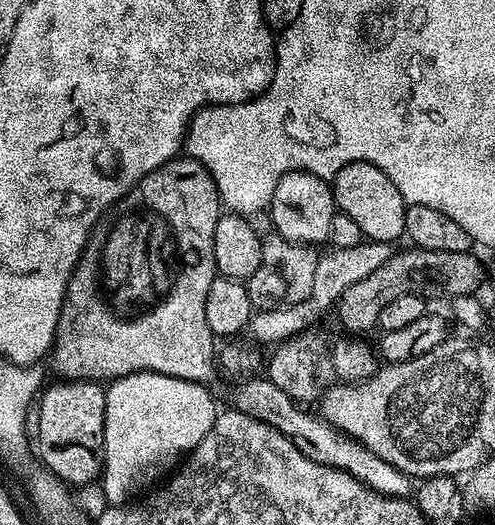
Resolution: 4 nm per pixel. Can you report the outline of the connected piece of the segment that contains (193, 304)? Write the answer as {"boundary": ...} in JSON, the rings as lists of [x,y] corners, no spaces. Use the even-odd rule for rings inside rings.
{"boundary":[[[177,156],[165,166],[159,166],[136,187],[138,192],[148,194],[152,200],[148,206],[152,208],[148,214],[146,210],[136,212],[136,224],[124,224],[128,226],[128,234],[124,236],[136,236],[140,242],[138,246],[122,248],[120,232],[116,242],[116,234],[106,228],[100,242],[90,248],[86,256],[80,256],[68,281],[58,316],[56,337],[50,351],[52,366],[64,380],[115,380],[145,370],[191,382],[211,383],[211,378],[218,371],[218,342],[210,332],[210,324],[206,324],[206,292],[210,292],[210,284],[218,277],[214,260],[214,228],[218,228],[222,213],[220,193],[216,191],[208,169],[187,156]],[[158,222],[164,222],[164,232],[148,232],[152,226],[156,228]],[[162,236],[172,242],[172,266],[166,272],[176,272],[178,276],[174,280],[174,290],[168,292],[172,296],[160,298],[158,310],[154,308],[156,304],[152,304],[148,312],[140,312],[136,320],[128,320],[128,316],[114,318],[114,314],[108,314],[106,308],[92,302],[90,284],[96,280],[96,270],[112,258],[114,262],[118,260],[118,278],[136,276],[136,286],[152,286],[154,280],[150,280],[150,272],[144,270],[144,240],[162,242]],[[146,280],[150,280],[150,284],[146,284]]]}

